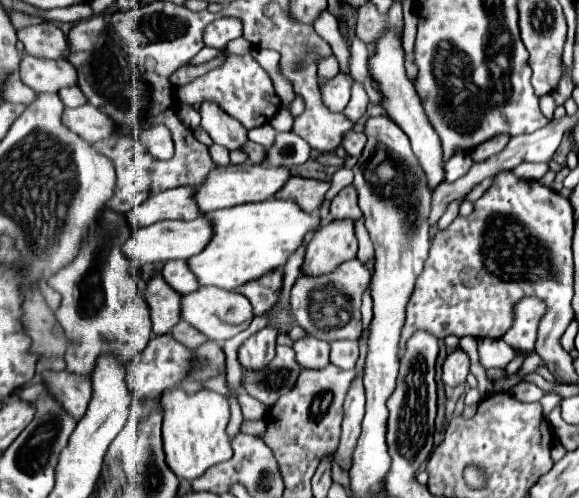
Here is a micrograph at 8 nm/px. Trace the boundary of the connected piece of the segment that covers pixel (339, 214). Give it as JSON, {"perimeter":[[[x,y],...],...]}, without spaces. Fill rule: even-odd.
{"perimeter":[[[353,186],[343,188],[343,190],[331,200],[329,212],[331,212],[331,218],[333,218],[333,220],[345,220],[345,218],[349,218],[349,220],[357,222],[357,220],[363,216],[363,212],[359,212],[355,188],[353,188]]]}

